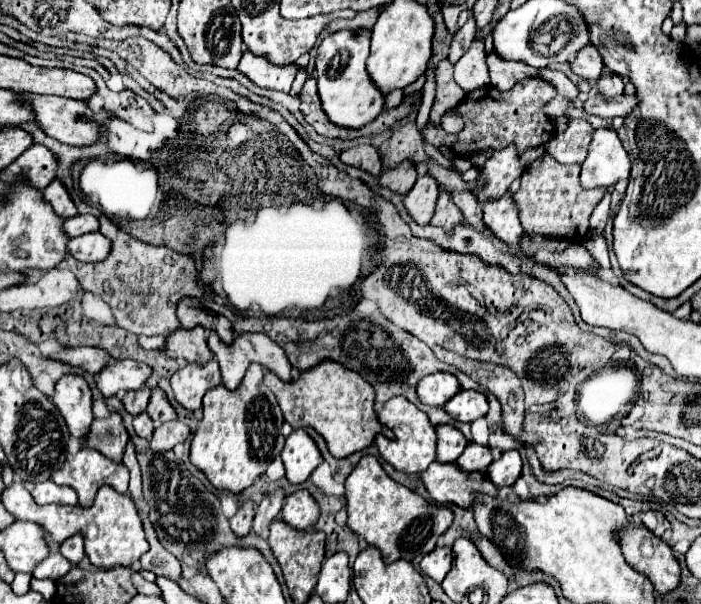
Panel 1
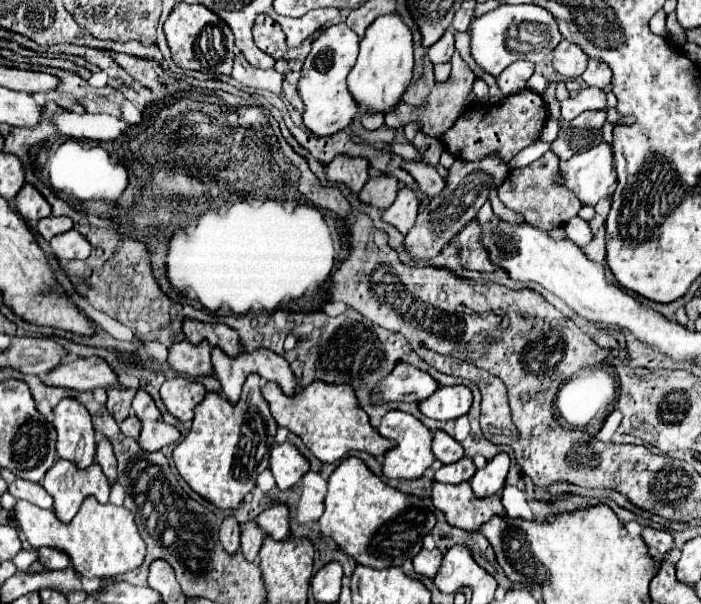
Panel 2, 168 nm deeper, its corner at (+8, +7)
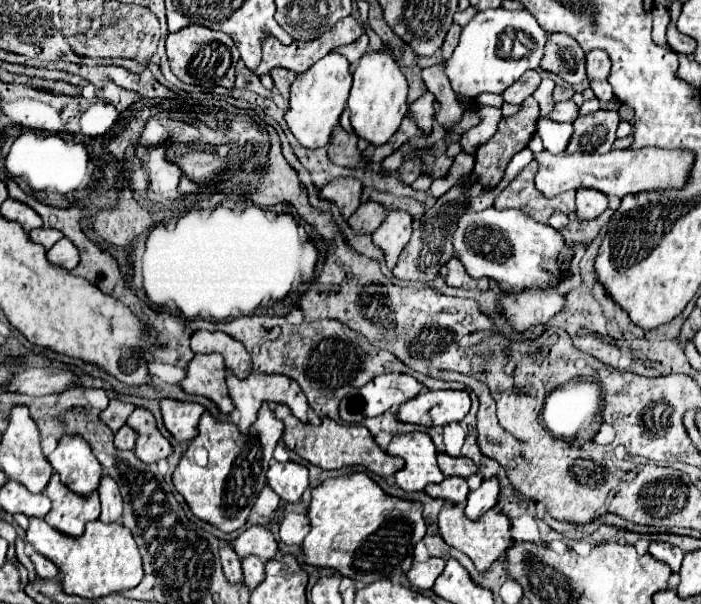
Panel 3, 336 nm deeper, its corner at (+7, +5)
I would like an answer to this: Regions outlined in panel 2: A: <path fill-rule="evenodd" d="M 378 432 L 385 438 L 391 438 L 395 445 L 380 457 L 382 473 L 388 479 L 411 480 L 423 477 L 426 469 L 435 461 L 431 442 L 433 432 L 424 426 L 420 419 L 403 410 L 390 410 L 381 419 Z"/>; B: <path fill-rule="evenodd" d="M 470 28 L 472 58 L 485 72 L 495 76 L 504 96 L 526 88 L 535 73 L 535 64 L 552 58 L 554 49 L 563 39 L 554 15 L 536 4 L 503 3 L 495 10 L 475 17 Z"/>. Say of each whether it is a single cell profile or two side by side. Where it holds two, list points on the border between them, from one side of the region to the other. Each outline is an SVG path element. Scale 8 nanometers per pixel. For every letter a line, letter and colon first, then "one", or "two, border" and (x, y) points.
A: one
B: two, border (534, 64), (526, 59), (516, 60), (495, 76)

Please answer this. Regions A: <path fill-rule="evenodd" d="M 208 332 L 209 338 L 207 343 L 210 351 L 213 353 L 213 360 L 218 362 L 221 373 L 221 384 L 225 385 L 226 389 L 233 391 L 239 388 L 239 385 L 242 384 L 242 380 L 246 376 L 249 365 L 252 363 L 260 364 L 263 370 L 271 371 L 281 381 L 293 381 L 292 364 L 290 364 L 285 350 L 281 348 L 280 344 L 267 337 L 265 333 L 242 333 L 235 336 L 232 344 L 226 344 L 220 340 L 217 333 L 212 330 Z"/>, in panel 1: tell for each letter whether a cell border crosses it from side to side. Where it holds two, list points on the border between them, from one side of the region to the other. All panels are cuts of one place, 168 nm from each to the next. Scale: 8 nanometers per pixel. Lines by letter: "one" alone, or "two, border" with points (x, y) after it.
A: one

